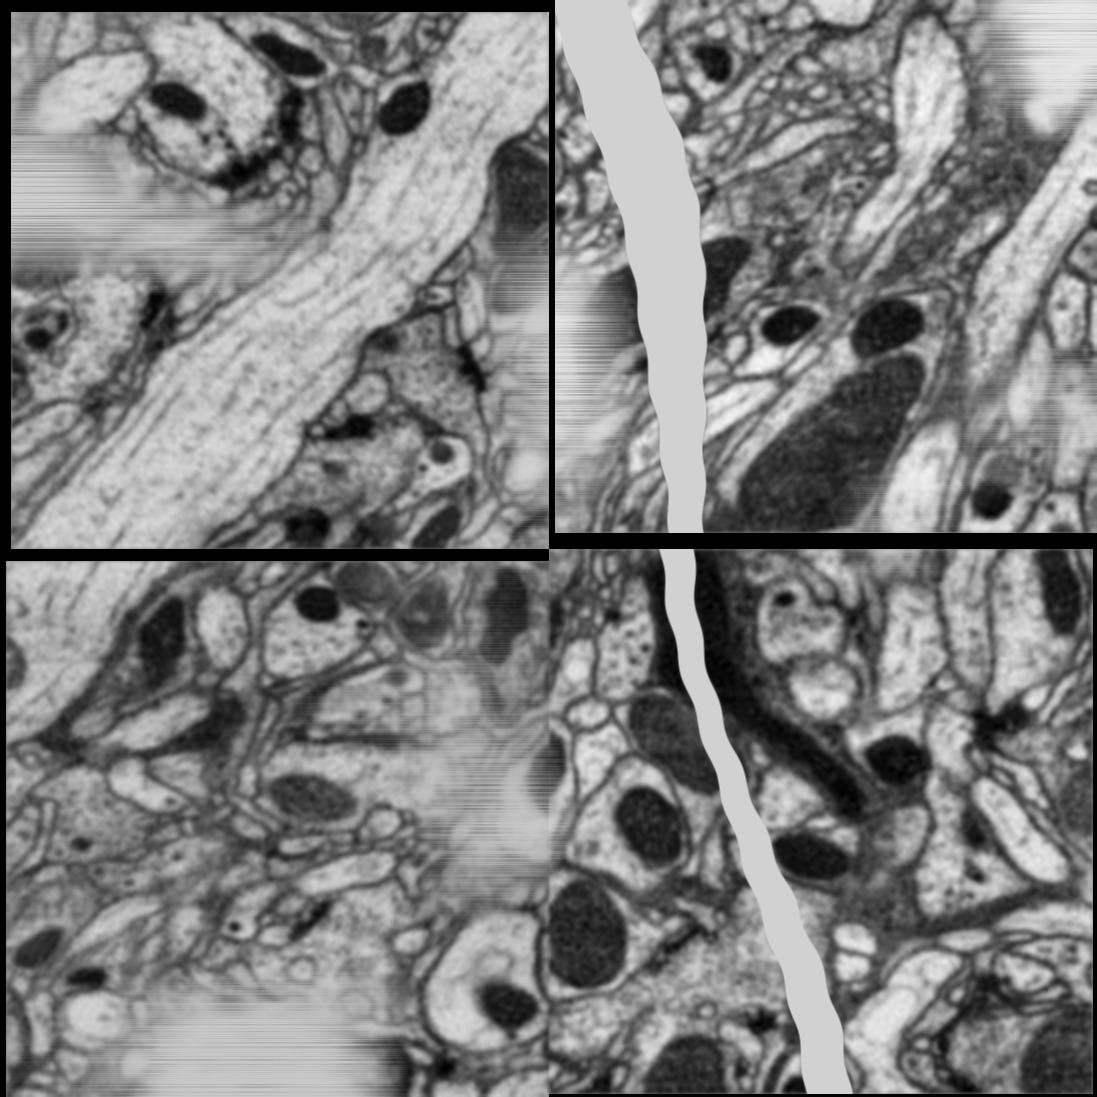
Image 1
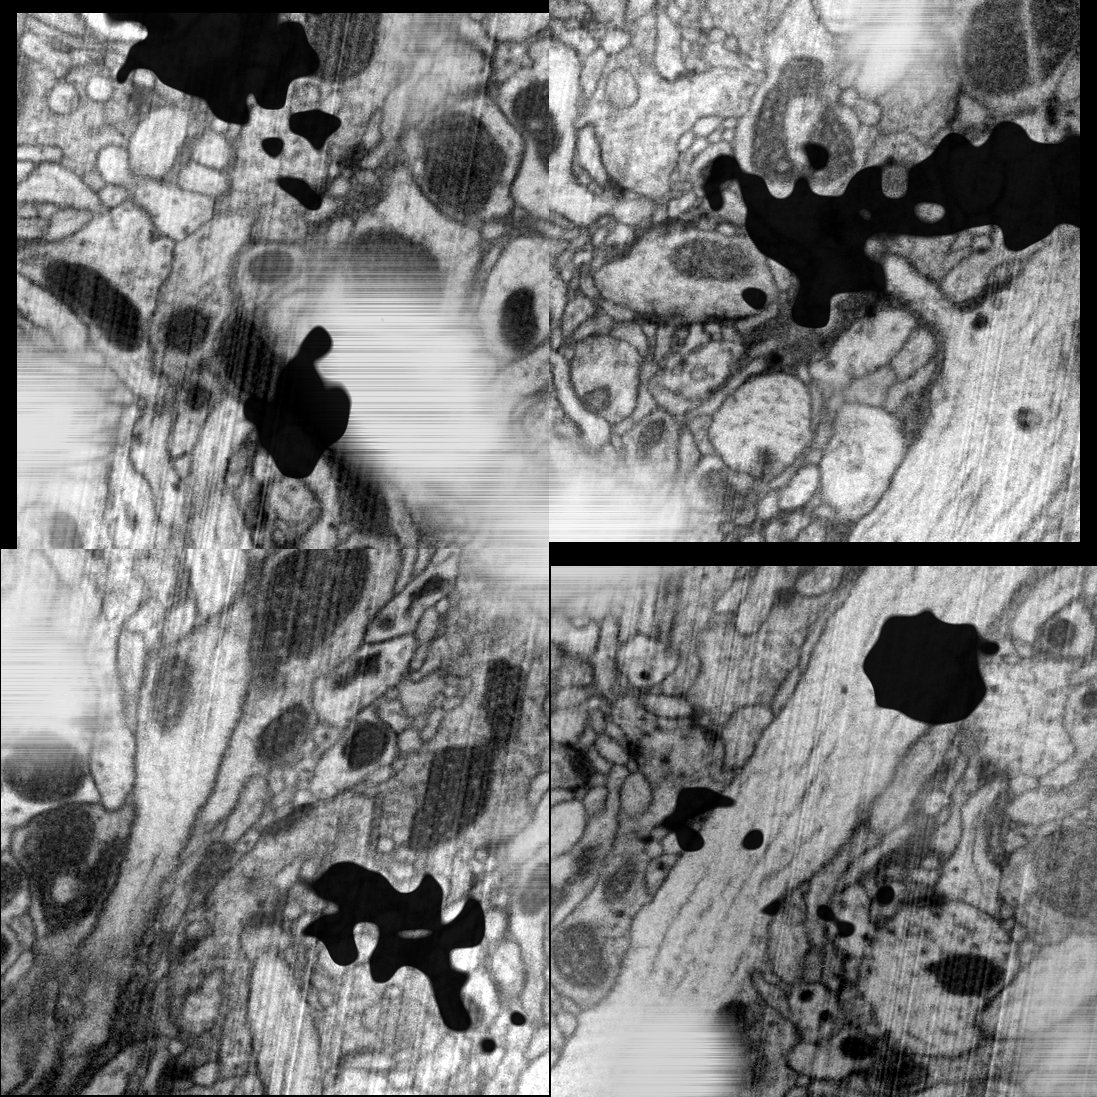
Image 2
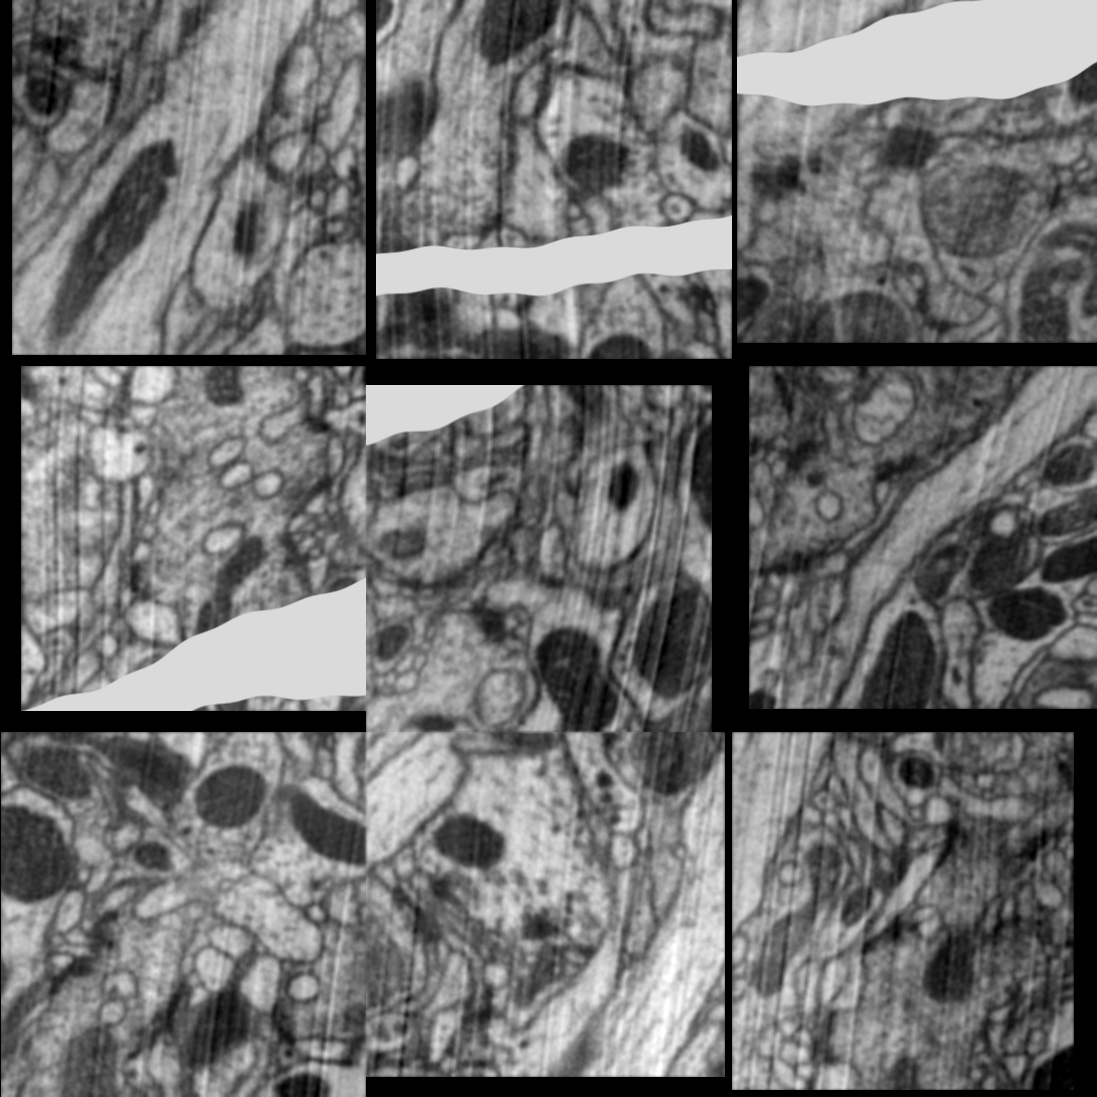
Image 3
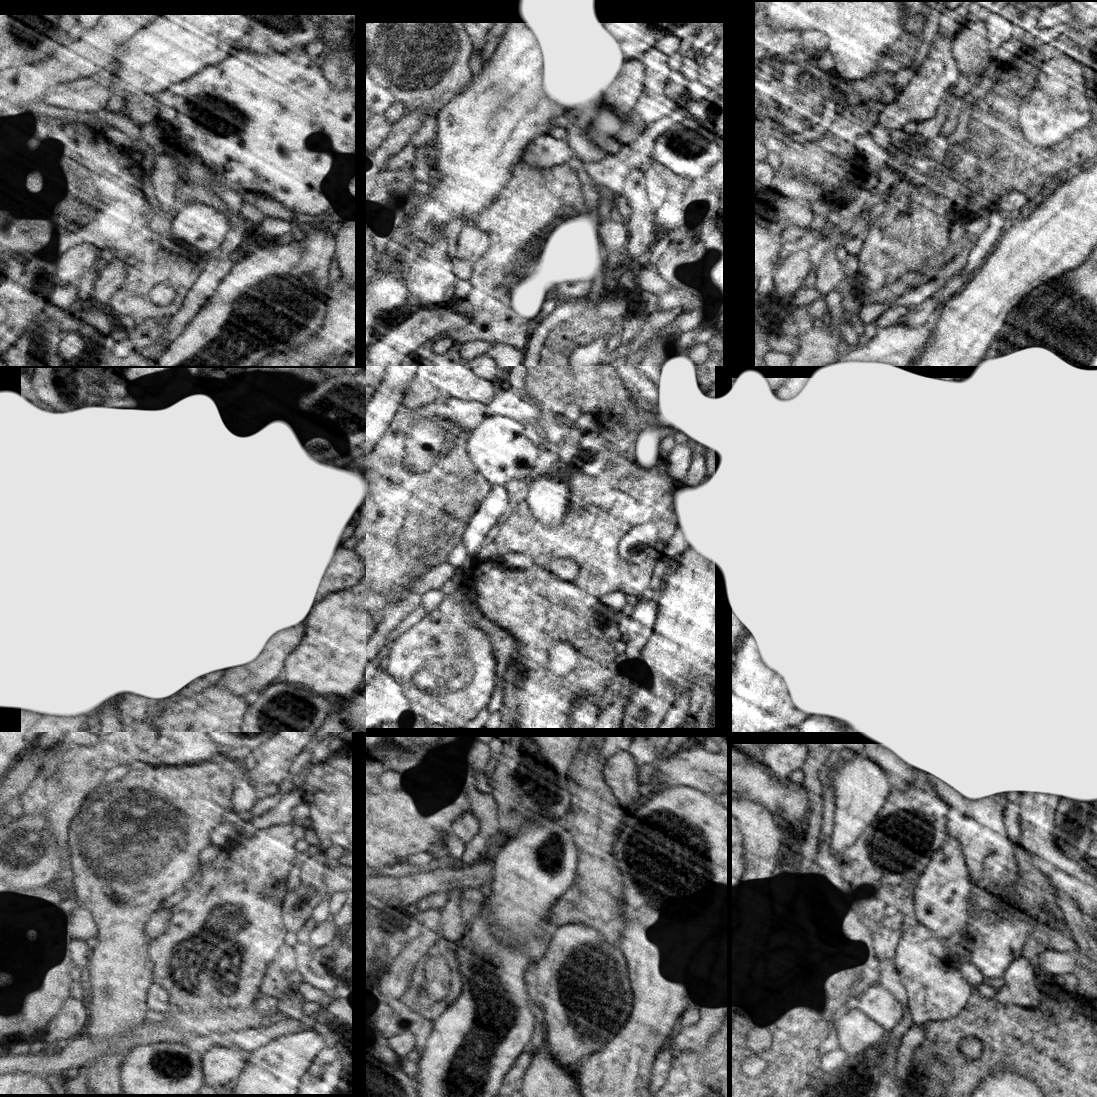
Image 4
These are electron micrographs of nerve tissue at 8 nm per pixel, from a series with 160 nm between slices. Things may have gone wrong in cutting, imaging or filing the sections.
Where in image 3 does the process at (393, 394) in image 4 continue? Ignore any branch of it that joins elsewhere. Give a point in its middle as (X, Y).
(343, 108)

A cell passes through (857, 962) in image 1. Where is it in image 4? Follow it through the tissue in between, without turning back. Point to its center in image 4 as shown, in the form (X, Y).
(856, 1031)

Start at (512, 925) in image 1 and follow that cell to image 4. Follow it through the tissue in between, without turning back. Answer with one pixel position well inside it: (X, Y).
(475, 1044)

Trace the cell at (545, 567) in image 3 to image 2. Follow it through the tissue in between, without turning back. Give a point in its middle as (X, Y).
(549, 283)

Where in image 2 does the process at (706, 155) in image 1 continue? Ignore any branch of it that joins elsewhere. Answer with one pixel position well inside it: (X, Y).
(463, 956)

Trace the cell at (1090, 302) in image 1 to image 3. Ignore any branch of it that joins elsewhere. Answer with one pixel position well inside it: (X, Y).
(1020, 622)

